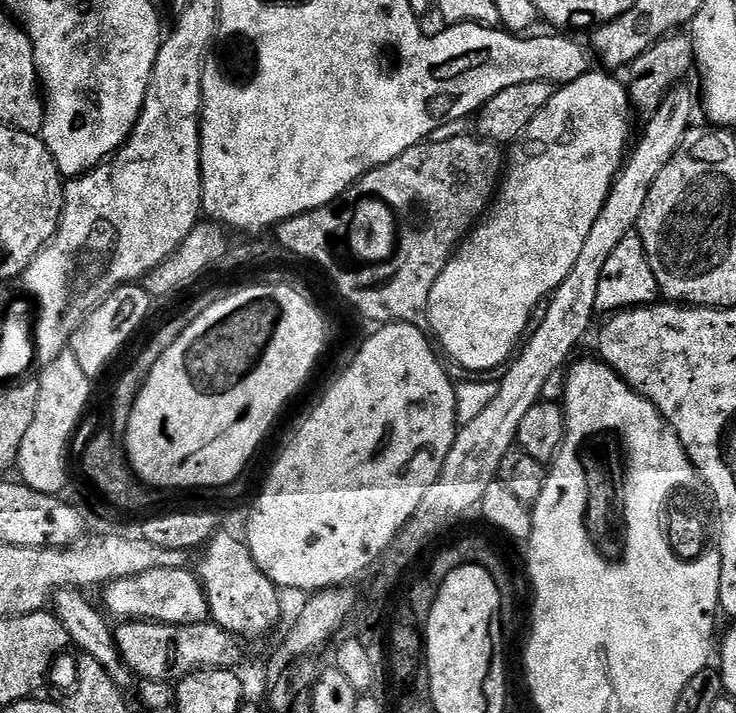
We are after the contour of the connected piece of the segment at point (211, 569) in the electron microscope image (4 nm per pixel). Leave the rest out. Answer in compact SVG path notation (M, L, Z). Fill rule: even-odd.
M221 530L204 545L204 557L194 571L208 599L208 614L211 623L232 633L237 638L264 636L280 620L280 596L276 584L266 578L254 562L247 543L227 530Z

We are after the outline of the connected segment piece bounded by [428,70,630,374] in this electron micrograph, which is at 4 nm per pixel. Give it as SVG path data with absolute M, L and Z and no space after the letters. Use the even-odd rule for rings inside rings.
M589 70L582 78L557 87L552 93L550 102L546 102L546 106L533 118L530 126L526 126L526 130L521 134L519 140L511 145L510 151L512 153L509 156L507 153L506 156L506 175L501 179L490 207L485 211L479 223L473 227L467 239L457 247L452 259L448 261L447 266L442 270L438 282L434 282L434 286L430 290L428 323L431 335L435 337L438 344L438 339L440 339L441 345L439 344L439 347L441 349L444 347L448 351L450 359L457 360L462 367L469 368L472 371L469 373L488 374L491 368L496 368L499 364L504 366L509 363L510 357L517 351L522 337L529 331L530 323L528 324L528 319L531 318L532 311L536 307L539 309L556 291L556 287L562 282L562 278L566 278L566 274L570 274L570 270L582 250L582 245L586 243L586 237L590 235L590 226L594 226L594 218L598 218L598 214L612 189L612 183L620 175L626 153L630 148L630 140L628 144L628 116L630 117L628 89L623 83L620 85L612 77L615 75L604 70L599 71Z

